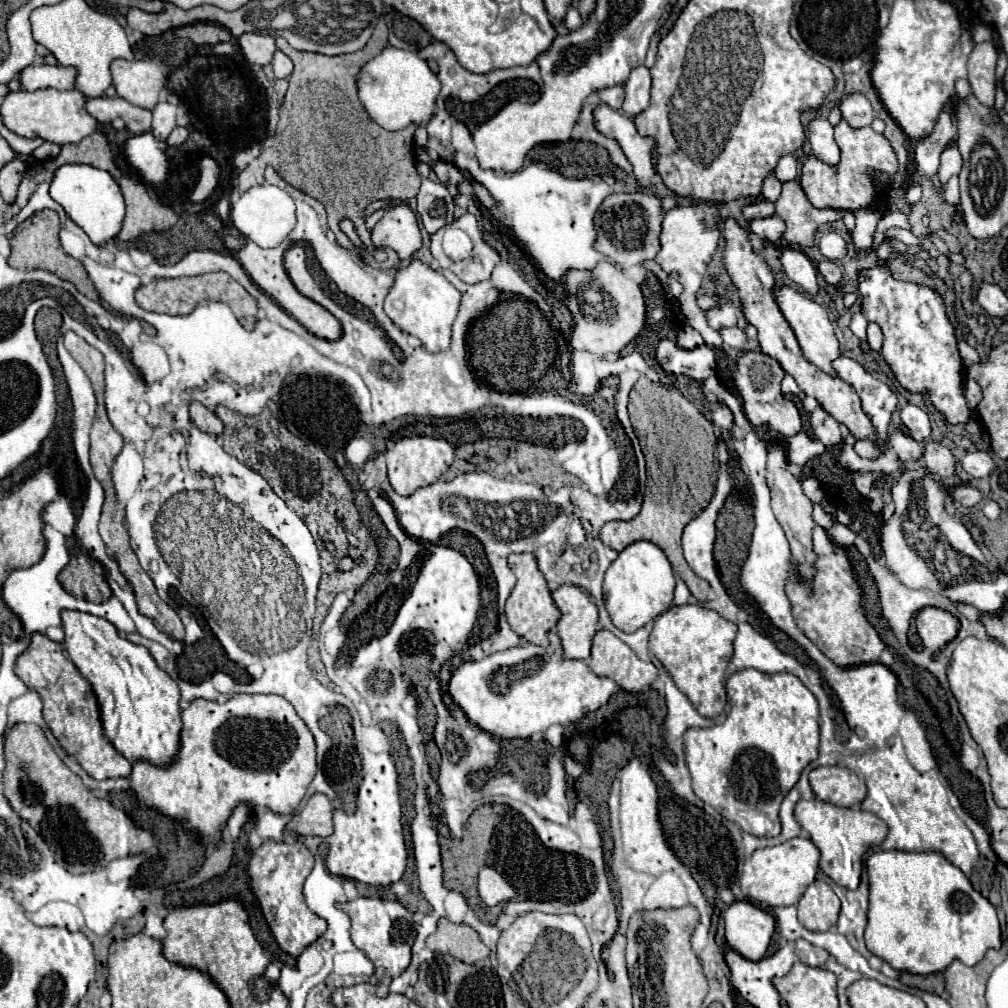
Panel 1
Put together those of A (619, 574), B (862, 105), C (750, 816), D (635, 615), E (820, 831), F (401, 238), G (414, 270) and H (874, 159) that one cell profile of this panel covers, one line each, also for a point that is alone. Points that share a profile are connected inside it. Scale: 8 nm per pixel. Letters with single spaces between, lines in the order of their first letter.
A D
B
C
E
F
G
H

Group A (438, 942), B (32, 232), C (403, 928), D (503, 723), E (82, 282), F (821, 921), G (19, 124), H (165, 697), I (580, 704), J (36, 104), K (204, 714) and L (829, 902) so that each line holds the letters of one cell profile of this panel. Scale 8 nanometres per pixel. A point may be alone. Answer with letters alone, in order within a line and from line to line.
A
B E
C
D I
F L
G J
H
K

